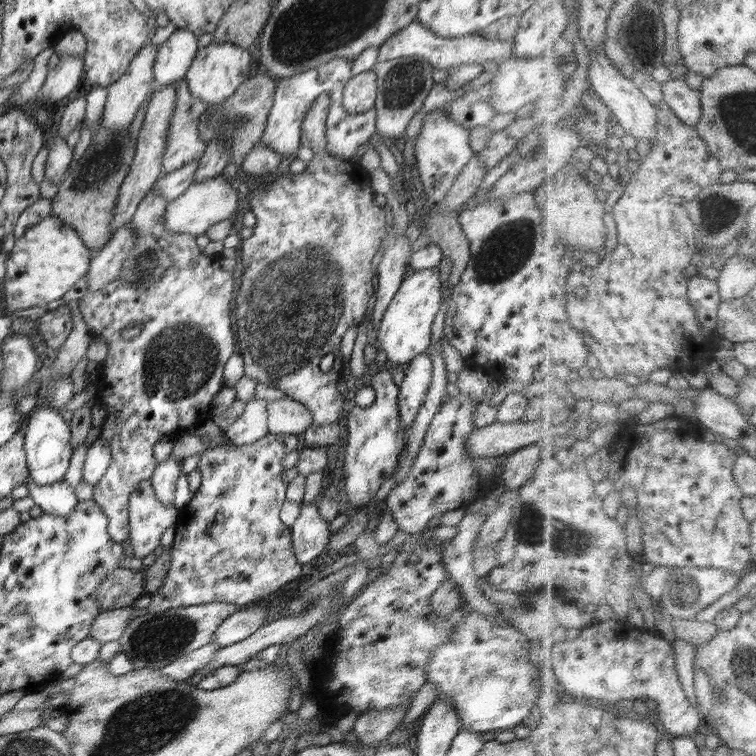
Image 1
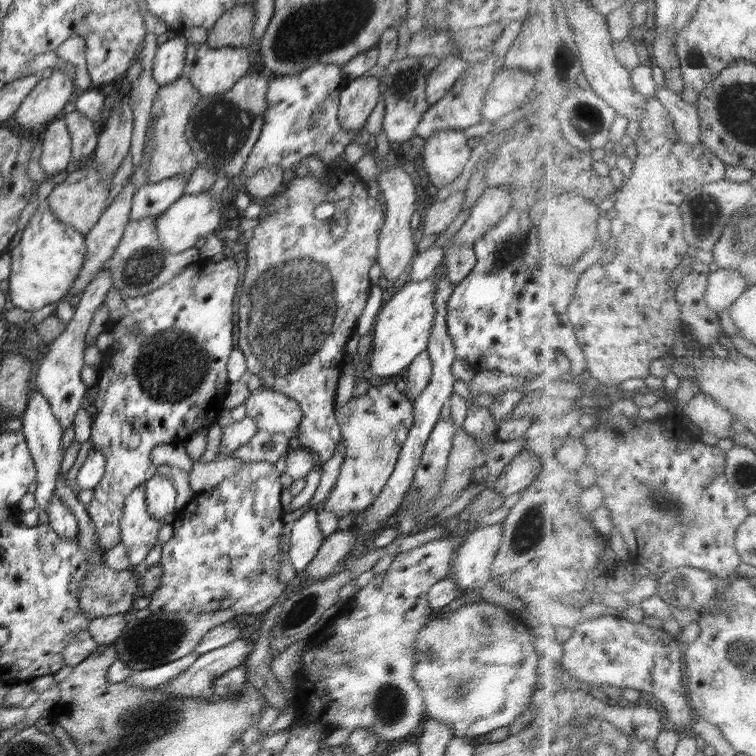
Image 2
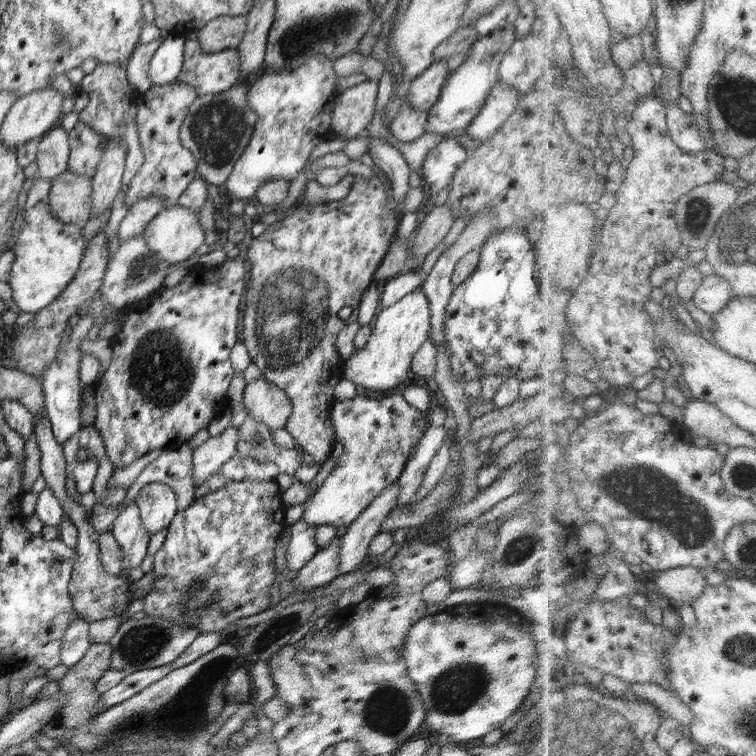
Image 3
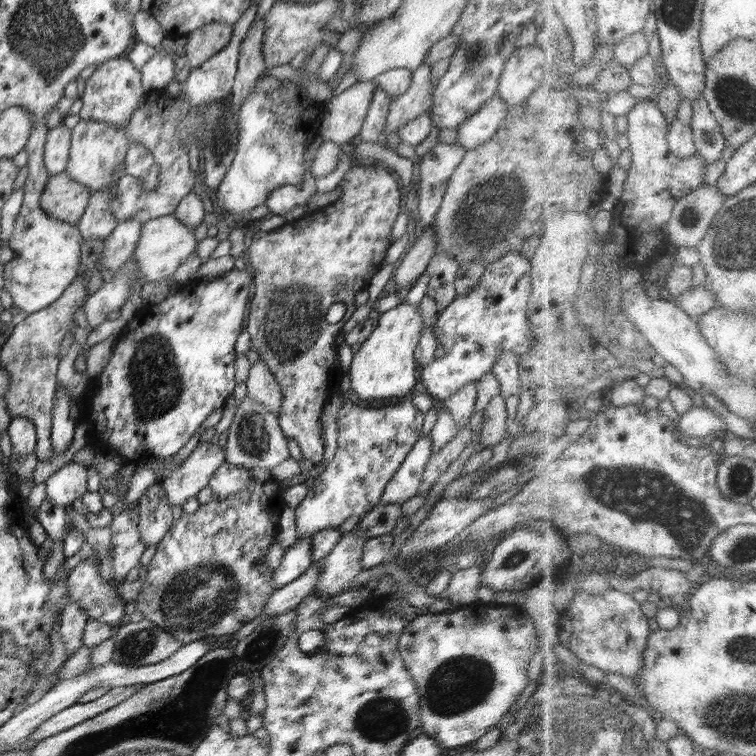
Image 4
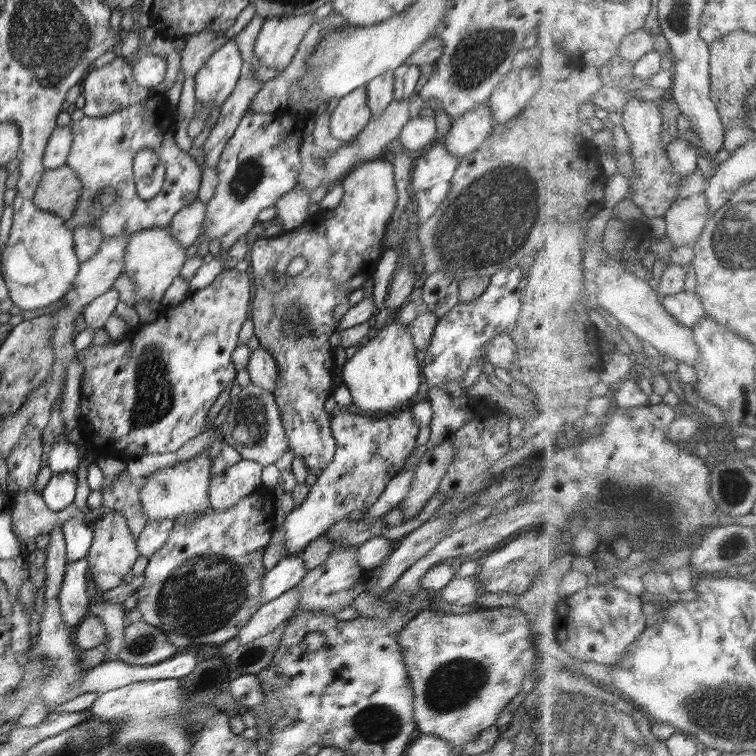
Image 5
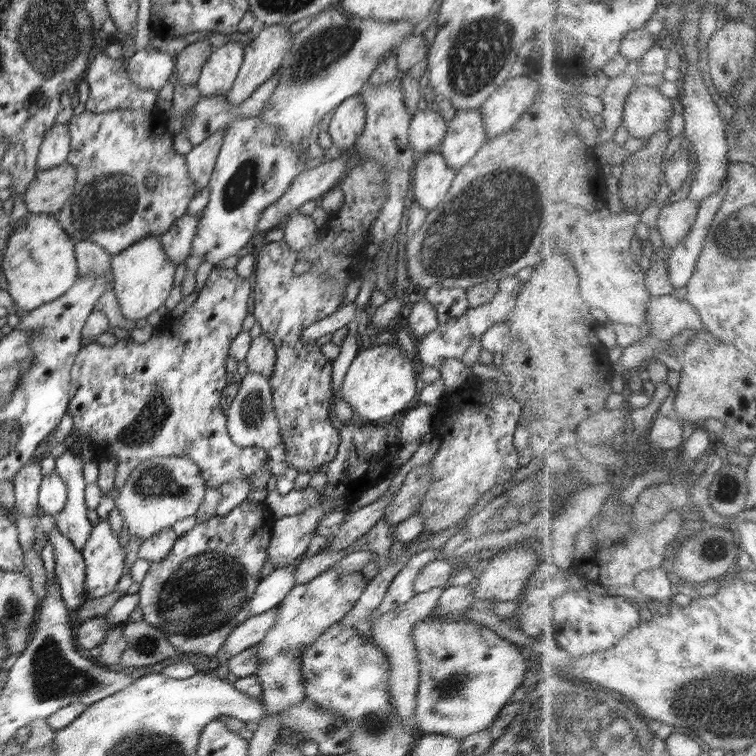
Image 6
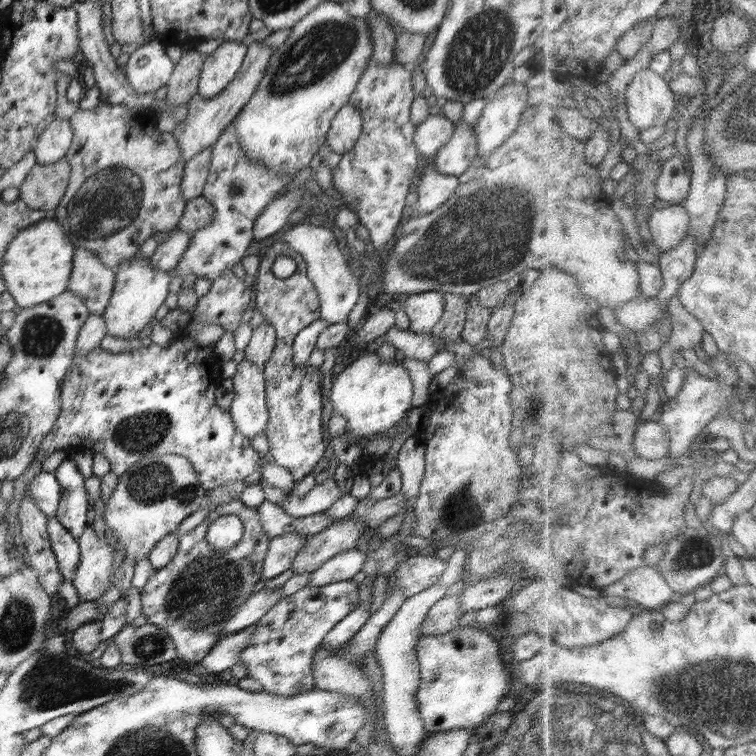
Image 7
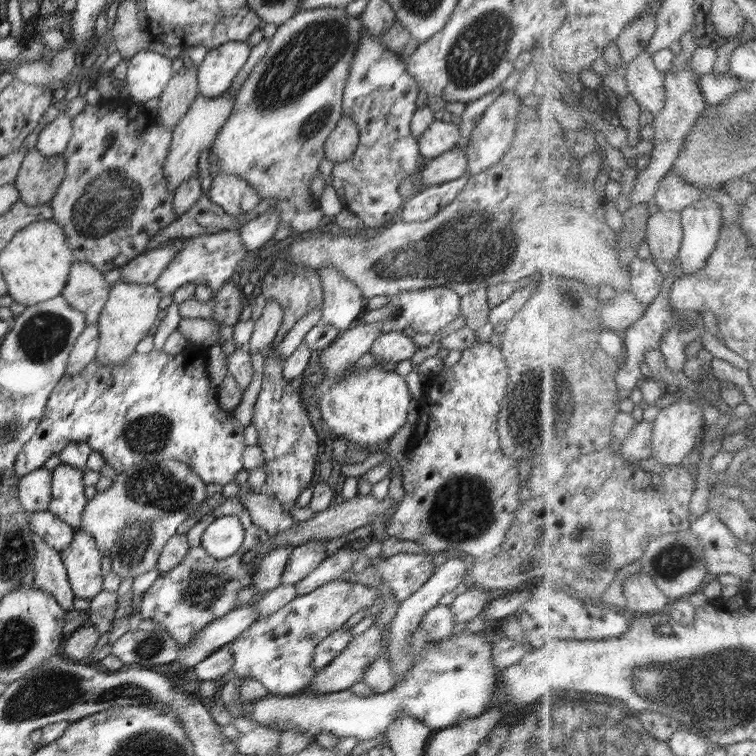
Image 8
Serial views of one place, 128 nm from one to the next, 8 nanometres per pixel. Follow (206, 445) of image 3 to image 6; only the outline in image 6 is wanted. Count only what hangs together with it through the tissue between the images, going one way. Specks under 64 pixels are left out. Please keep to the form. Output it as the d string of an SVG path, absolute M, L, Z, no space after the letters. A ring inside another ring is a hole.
M177 456L154 457L138 464L119 488L119 494L114 500L130 535L141 538L142 542L152 535L160 534L162 530L172 528L176 522L194 516L204 500L206 488L204 474L193 460Z

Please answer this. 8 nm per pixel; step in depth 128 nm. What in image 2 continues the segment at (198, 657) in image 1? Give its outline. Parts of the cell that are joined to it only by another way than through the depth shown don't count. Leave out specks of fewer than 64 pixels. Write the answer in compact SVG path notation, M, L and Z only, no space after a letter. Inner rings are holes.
M194 651L174 662L169 662L162 666L134 671L127 678L126 682L131 685L136 685L137 687L162 687L167 682L174 680L178 675L188 670L198 657L199 654Z

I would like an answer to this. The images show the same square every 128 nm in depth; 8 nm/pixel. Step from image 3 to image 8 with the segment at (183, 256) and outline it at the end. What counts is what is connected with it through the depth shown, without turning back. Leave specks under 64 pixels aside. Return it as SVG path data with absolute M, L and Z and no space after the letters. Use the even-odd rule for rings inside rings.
M118 281L109 293L108 301L100 314L98 326L98 350L96 360L103 365L119 365L134 354L136 345L148 336L150 329L158 325L158 304L163 298L154 284L132 284Z

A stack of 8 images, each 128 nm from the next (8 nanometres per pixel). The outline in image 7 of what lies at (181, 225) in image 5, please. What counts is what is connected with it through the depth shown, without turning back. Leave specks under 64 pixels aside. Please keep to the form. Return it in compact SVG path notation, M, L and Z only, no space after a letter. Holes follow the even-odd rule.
M176 228L166 240L158 243L156 251L150 258L150 264L162 272L172 272L178 267L182 254L188 250L191 234Z

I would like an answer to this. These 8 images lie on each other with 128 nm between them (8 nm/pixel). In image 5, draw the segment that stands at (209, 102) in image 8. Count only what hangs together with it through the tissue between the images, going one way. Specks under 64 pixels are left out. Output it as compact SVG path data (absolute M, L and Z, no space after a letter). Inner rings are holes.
M314 13L266 19L254 46L258 62L266 68L284 70L299 50L304 34L316 21Z

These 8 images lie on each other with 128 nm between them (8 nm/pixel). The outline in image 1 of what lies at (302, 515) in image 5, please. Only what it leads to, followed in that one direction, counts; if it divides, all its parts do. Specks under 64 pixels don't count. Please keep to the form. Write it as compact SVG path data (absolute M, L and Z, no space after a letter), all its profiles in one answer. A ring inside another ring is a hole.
M388 366L376 372L370 380L376 400L371 406L352 408L348 414L349 435L343 454L345 477L342 497L355 507L370 506L380 485L392 477L402 456L404 438L407 438L399 419L399 387L394 384L391 373L392 369Z

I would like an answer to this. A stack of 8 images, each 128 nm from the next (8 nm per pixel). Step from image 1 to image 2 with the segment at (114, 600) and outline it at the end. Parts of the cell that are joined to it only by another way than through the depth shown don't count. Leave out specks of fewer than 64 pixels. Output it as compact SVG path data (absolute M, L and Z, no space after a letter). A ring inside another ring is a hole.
M104 562L95 566L80 583L80 608L91 620L125 613L140 596L139 577L133 570L117 571Z

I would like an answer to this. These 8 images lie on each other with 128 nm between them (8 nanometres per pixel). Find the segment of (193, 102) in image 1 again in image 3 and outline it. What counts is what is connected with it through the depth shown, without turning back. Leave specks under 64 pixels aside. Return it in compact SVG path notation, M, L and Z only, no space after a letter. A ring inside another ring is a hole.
M178 80L167 85L152 84L146 92L141 93L136 122L145 159L132 178L126 195L126 204L130 207L135 200L154 195L163 200L163 208L175 205L186 187L198 176L196 158L179 137L189 106L198 97L198 91L193 86Z

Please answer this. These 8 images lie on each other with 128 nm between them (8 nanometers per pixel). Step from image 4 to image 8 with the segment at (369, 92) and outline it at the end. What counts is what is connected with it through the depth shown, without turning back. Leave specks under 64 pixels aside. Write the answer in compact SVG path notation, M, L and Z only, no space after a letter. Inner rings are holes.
M342 114L324 143L325 157L334 164L352 158L359 143L358 125L348 115Z

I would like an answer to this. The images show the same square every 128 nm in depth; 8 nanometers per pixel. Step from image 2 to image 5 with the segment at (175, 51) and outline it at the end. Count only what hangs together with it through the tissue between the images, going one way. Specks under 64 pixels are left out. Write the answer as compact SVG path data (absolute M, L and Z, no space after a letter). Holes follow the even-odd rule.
M145 32L146 44L136 53L139 56L137 61L131 63L136 82L150 90L158 86L166 76L166 60L160 55L148 53L148 46L150 46L152 40L154 40L154 33Z

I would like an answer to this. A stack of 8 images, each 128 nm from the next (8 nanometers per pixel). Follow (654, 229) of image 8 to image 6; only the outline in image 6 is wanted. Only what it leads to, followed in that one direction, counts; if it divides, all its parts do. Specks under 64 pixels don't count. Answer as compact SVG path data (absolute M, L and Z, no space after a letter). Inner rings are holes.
M690 198L662 205L658 226L666 247L675 250L686 241L696 226L700 211L701 202Z

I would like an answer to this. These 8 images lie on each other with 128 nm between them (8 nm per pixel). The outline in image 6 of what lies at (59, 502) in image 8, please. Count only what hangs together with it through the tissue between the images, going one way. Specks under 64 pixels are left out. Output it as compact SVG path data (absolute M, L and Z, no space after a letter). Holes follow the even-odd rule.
M69 450L55 458L54 471L68 487L65 507L55 514L56 529L70 540L76 550L82 552L92 531L92 524L86 515L90 510L85 503L86 483L83 477L83 462Z

